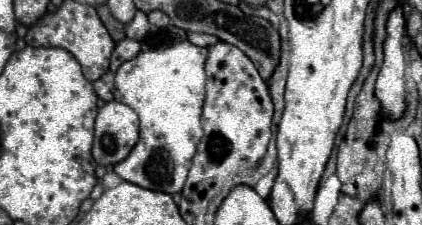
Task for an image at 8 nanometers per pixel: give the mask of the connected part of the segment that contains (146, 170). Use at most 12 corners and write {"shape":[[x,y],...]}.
{"shape":[[204,47],[142,51],[116,71],[114,99],[140,141],[114,173],[184,189],[208,81]]}

